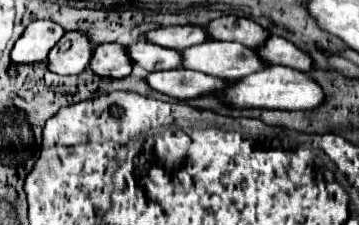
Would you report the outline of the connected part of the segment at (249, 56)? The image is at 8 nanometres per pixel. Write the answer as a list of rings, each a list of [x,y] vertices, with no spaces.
[[[207,40],[199,46],[183,50],[183,68],[199,70],[211,76],[239,80],[255,70],[267,68],[267,62],[259,58],[257,50],[239,42],[213,42]]]

